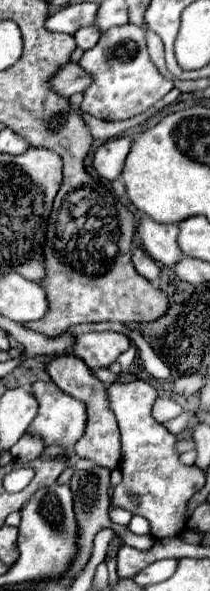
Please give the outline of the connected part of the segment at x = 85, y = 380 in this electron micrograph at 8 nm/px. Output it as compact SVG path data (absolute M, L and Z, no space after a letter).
M73 353L69 355L59 355L53 357L49 363L45 363L45 371L51 377L51 381L55 385L59 385L61 391L65 391L67 395L85 401L87 403L87 431L85 435L77 441L77 445L73 447L73 451L83 457L89 459L93 463L97 463L99 467L107 467L107 469L117 469L119 461L121 461L121 435L119 435L119 427L117 427L117 419L113 417L113 411L109 409L109 401L107 401L107 385L99 379L95 379L89 371L89 367L77 359Z

